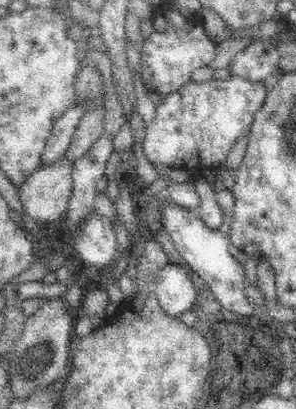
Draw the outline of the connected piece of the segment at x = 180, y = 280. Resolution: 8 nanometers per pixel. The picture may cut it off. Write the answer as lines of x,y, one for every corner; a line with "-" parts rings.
165,264
156,281
156,300
164,314
178,318
193,311
197,292
187,271
175,264

